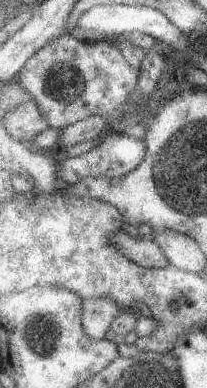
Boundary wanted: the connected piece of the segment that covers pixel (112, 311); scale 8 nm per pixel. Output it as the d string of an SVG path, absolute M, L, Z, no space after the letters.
M92 298L85 301L85 330L95 340L107 339L107 332L122 313L121 306L113 298Z

